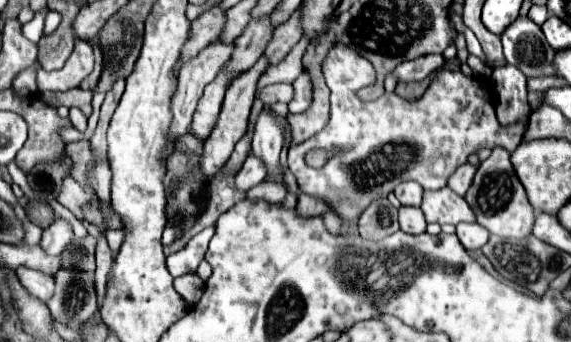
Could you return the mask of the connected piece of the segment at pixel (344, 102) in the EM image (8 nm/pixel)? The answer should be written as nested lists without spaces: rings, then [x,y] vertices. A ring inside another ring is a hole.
[[[339,43],[329,49],[329,53],[323,61],[323,75],[325,75],[327,87],[331,91],[329,123],[309,141],[291,145],[289,153],[287,153],[287,165],[291,169],[291,173],[295,175],[299,189],[303,193],[309,193],[309,195],[315,195],[315,197],[327,201],[335,209],[335,213],[339,213],[339,217],[343,219],[343,231],[347,231],[347,223],[353,217],[359,217],[361,211],[371,201],[387,197],[403,181],[413,179],[423,189],[435,191],[435,189],[445,187],[447,179],[455,173],[455,169],[461,167],[463,163],[467,163],[467,157],[471,153],[477,153],[479,147],[489,147],[489,149],[503,147],[509,153],[515,151],[515,147],[523,139],[523,133],[525,133],[527,121],[529,121],[527,117],[523,117],[515,123],[501,125],[495,115],[495,105],[493,105],[493,95],[491,95],[489,83],[483,79],[467,77],[461,71],[449,71],[449,69],[437,71],[435,79],[429,83],[429,87],[421,99],[405,101],[397,93],[385,93],[371,103],[363,103],[357,97],[357,91],[375,83],[375,69],[355,49],[349,49],[347,45],[339,45]],[[313,147],[319,147],[319,149],[337,147],[337,149],[341,149],[341,153],[337,153],[333,159],[329,159],[325,163],[325,167],[311,169],[305,165],[303,157]]]

